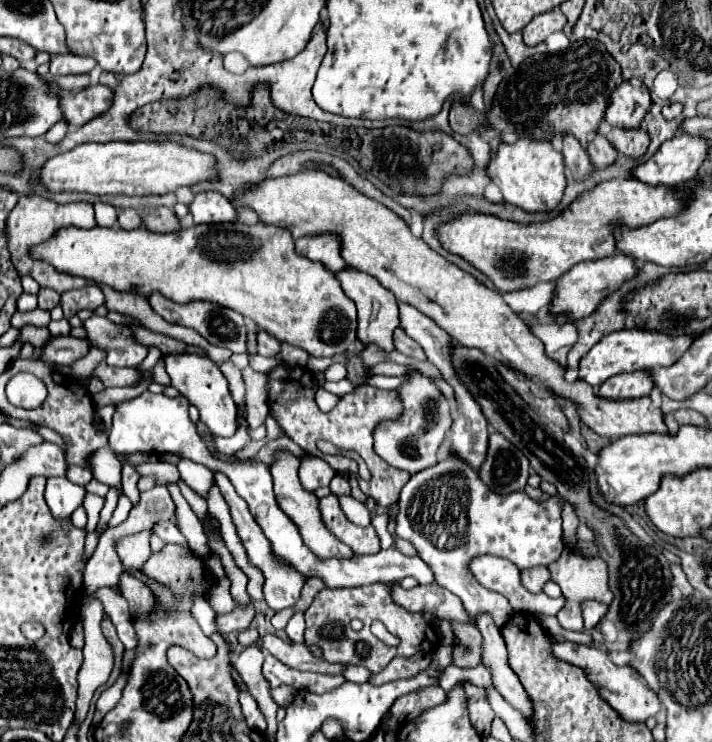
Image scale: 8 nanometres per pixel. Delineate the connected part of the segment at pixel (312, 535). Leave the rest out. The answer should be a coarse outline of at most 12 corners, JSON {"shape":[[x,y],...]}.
{"shape":[[300,460],[270,468],[280,508],[320,560],[354,558],[326,528],[318,498],[298,480]]}

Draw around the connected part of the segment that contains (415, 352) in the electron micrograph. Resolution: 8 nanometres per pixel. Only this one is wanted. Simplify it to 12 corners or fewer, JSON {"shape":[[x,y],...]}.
{"shape":[[404,330],[396,332],[396,350],[426,360],[424,350]]}

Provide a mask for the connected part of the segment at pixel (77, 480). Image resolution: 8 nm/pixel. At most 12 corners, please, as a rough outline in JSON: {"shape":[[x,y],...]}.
{"shape":[[70,466],[66,478],[74,484],[86,486],[92,480],[88,468]]}

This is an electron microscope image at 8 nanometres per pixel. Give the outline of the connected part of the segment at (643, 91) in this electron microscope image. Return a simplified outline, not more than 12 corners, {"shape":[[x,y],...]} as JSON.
{"shape":[[628,80],[604,112],[610,126],[638,128],[652,100]]}

